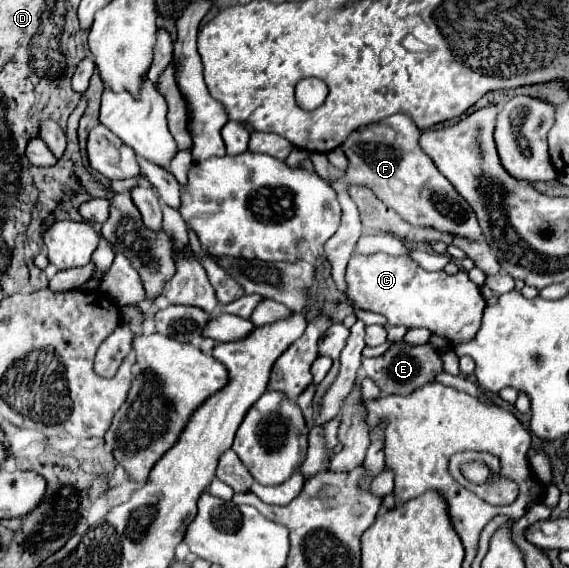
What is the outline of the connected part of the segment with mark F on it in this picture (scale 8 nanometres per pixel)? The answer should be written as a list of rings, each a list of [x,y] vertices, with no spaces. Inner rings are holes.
[[[394,114],[394,116],[384,118],[382,122],[356,130],[342,144],[342,150],[346,152],[350,160],[346,174],[336,181],[327,181],[336,190],[342,217],[340,228],[328,240],[328,244],[324,246],[324,252],[326,252],[328,262],[332,264],[332,278],[336,282],[336,288],[344,296],[346,296],[346,278],[344,278],[346,264],[362,234],[358,208],[348,194],[348,188],[354,184],[366,186],[372,192],[376,192],[376,196],[386,206],[396,210],[412,226],[426,226],[426,228],[434,228],[452,236],[468,238],[468,240],[476,240],[482,234],[482,228],[476,220],[474,210],[470,210],[468,202],[454,190],[454,186],[438,172],[434,162],[430,162],[430,158],[422,152],[422,148],[418,146],[418,138],[420,138],[418,126],[406,114]]]

